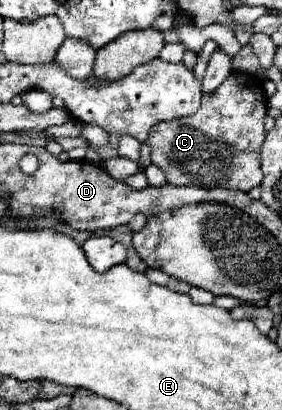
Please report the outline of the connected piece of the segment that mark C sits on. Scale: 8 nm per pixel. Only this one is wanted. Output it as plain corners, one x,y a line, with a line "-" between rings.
236,71
214,93
202,95
202,105
196,113
162,121
150,129
152,165
164,171
170,185
224,187
248,193
262,183
260,147
266,139
264,119
266,95
260,79

